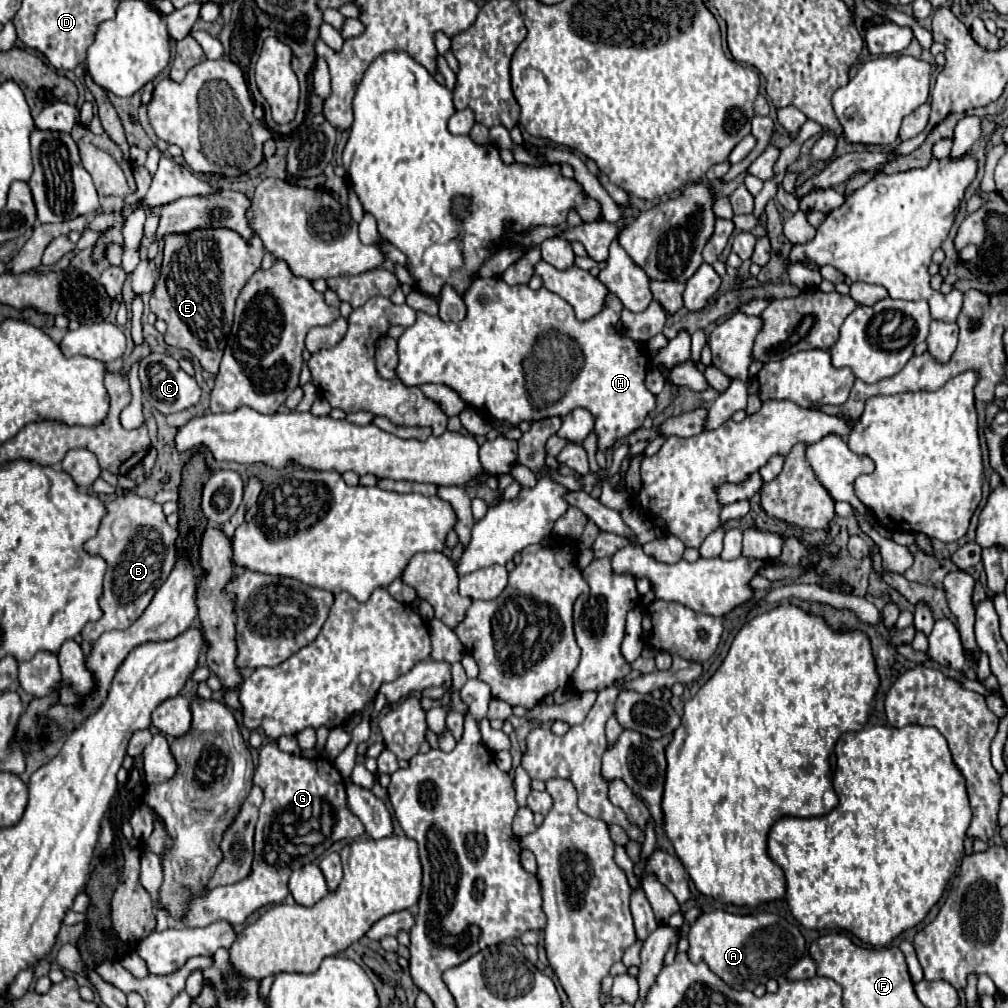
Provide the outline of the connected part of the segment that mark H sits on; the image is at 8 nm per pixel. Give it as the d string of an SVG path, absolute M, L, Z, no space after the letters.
M490 277L490 279L476 279L470 289L464 293L464 303L466 303L466 317L460 321L460 323L444 323L440 317L432 317L432 315L426 315L426 313L418 313L418 319L412 327L408 327L404 331L404 335L398 339L398 367L396 367L396 373L400 377L400 381L404 385L424 385L424 383L442 383L442 385L448 385L450 389L454 389L470 407L474 407L478 413L482 411L484 415L488 415L492 421L496 421L498 425L502 427L516 427L520 421L538 421L538 419L544 419L544 417L552 417L552 415L558 415L558 417L564 417L568 411L576 409L576 407L584 407L588 409L592 415L594 415L594 429L598 433L598 447L604 451L608 447L612 447L616 441L628 437L630 433L634 433L636 429L642 427L644 419L648 417L648 413L656 407L656 397L644 387L644 373L646 373L646 367L648 367L648 351L646 351L646 357L638 351L638 353L632 353L632 345L626 343L620 335L620 331L614 329L618 317L620 317L620 311L622 311L622 303L618 301L616 295L608 295L608 307L604 311L600 311L596 317L588 319L588 321L578 321L574 317L574 309L570 309L570 305L558 297L556 293L548 291L548 289L538 289L538 291L532 291L528 285L506 285L500 277Z

